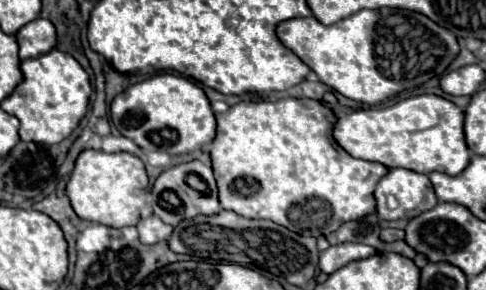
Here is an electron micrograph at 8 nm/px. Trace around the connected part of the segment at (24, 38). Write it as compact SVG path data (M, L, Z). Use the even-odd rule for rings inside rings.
M35 19L17 33L21 61L49 53L57 45L57 33L49 19Z

